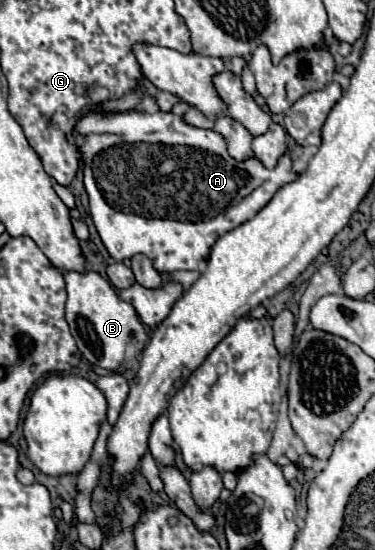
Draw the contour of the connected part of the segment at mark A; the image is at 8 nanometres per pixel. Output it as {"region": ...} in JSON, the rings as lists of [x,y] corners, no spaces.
{"region":[[[88,112],[76,122],[72,136],[82,154],[90,216],[106,250],[118,262],[124,262],[134,254],[146,254],[162,274],[200,270],[202,262],[208,260],[216,238],[256,216],[278,188],[296,178],[290,148],[278,158],[274,168],[264,168],[258,158],[238,162],[228,154],[222,134],[190,126],[183,116],[172,112]]]}

